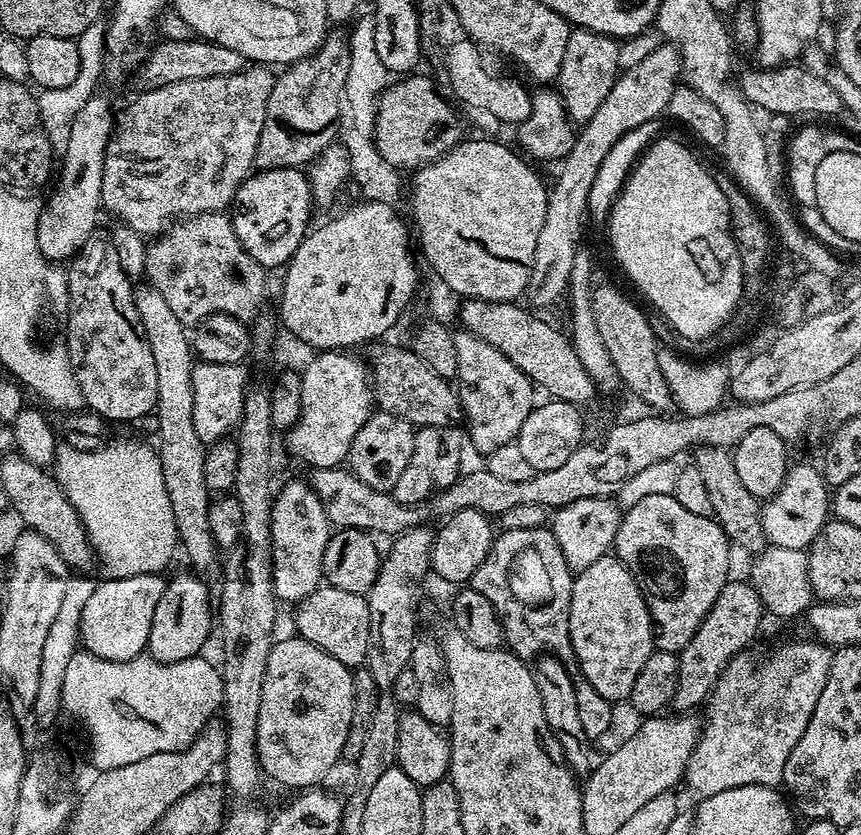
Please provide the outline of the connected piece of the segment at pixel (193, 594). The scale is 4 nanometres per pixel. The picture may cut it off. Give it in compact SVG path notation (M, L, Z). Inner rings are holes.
M191 575L169 579L164 585L158 610L154 610L147 651L164 664L201 655L203 648L200 647L207 642L208 635L214 632L214 604L208 601L208 588L200 581L203 579L199 575Z

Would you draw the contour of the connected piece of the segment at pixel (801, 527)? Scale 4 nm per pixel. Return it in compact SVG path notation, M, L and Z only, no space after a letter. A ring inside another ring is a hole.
M793 463L785 474L781 488L763 501L760 509L765 541L771 546L786 546L786 550L806 550L822 526L830 519L830 486L824 481L823 471L812 464Z

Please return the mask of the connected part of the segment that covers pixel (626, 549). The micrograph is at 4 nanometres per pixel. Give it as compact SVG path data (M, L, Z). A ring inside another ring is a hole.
M646 494L642 502L634 502L634 506L630 506L621 515L614 555L630 570L642 590L644 601L652 615L654 644L659 651L679 654L690 642L690 638L694 638L710 606L714 606L718 594L722 594L722 586L730 579L728 563L732 556L728 553L728 548L730 549L728 535L715 518L693 514L673 495Z

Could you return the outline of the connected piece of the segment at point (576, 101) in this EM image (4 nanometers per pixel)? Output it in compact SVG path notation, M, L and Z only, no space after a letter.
M582 27L569 31L566 54L562 54L558 77L558 95L573 125L583 126L590 118L594 118L598 106L606 102L606 94L610 94L621 71L620 44L613 37L604 36L601 32L589 32Z

